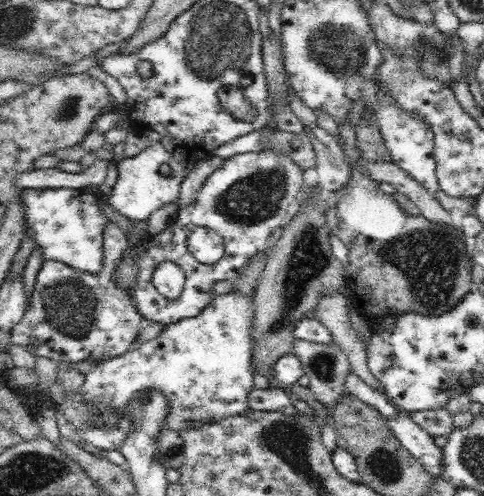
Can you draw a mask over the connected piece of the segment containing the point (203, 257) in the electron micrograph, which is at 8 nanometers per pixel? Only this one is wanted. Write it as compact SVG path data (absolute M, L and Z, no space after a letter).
M196 227L187 241L187 252L194 255L202 264L216 264L223 257L225 245L213 228Z

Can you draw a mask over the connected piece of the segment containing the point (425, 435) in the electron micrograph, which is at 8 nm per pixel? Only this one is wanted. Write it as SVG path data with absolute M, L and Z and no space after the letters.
M400 412L396 418L386 421L401 445L418 459L431 476L440 477L443 469L443 452L434 443L434 437L410 416Z

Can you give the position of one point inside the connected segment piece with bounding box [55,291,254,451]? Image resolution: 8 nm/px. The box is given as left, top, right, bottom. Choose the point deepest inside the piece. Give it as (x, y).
(203, 365)

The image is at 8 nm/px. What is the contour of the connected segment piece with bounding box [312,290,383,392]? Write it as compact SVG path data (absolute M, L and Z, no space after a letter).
M326 290L316 306L312 316L318 319L331 333L334 344L347 355L351 364L351 372L357 374L366 384L383 392L379 380L372 374L368 366L367 345L364 339L352 327L348 317L348 299L343 293Z

